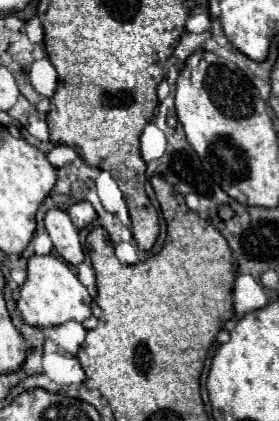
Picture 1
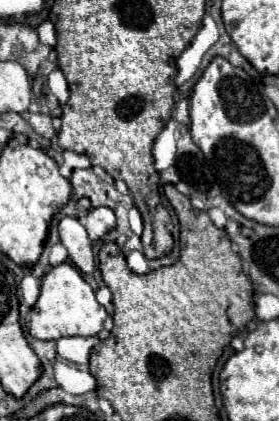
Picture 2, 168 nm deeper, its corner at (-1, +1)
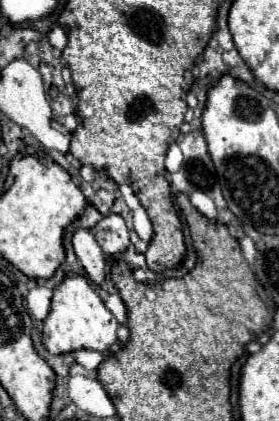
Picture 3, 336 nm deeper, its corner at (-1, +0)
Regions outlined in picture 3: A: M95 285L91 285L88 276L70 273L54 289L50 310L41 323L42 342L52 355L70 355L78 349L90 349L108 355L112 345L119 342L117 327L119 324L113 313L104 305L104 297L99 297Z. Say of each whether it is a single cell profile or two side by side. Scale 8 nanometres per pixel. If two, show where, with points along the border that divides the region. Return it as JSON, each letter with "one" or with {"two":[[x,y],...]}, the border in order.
{"A":"one"}

